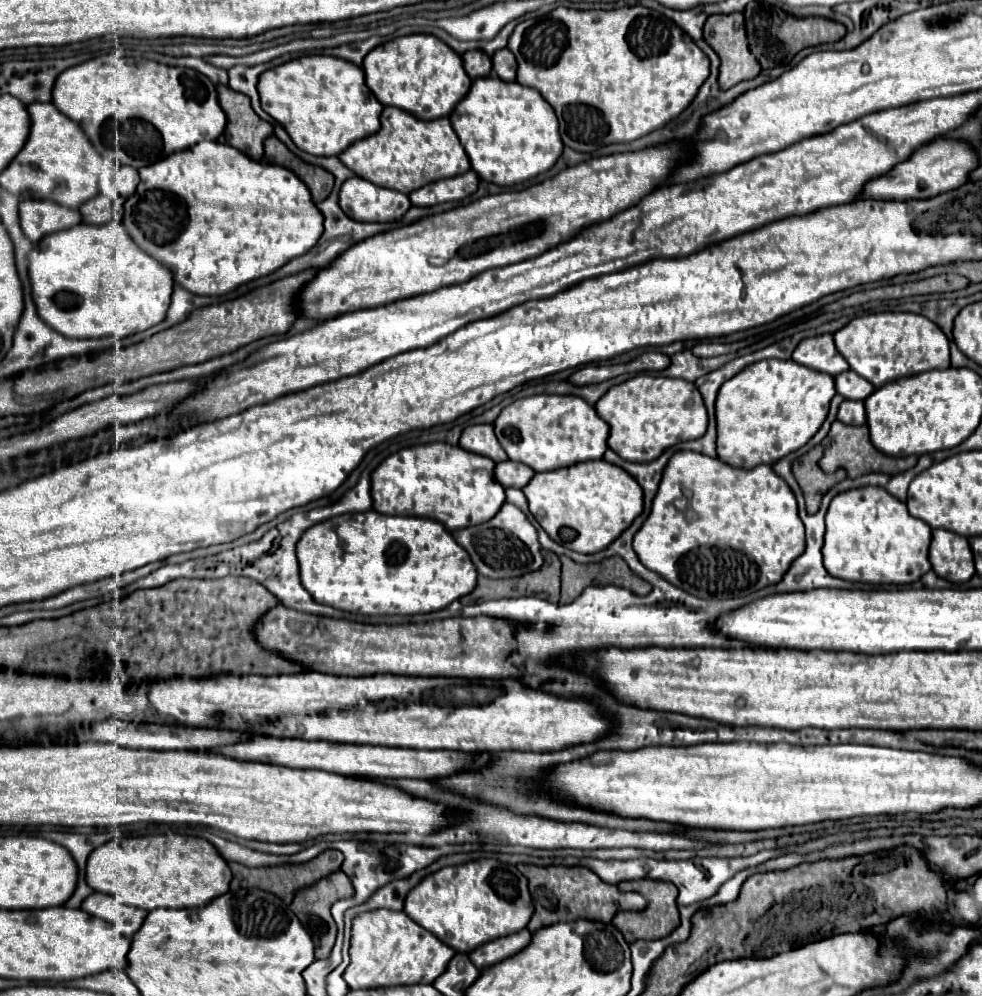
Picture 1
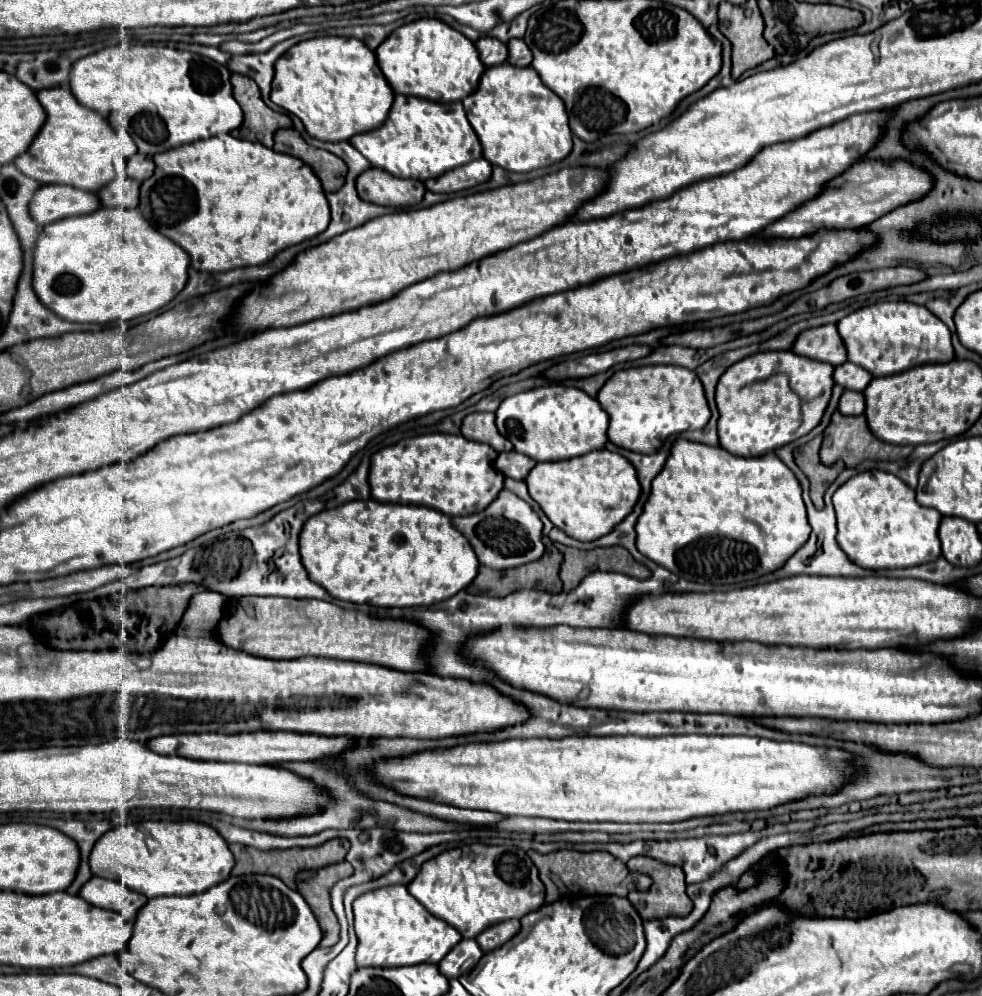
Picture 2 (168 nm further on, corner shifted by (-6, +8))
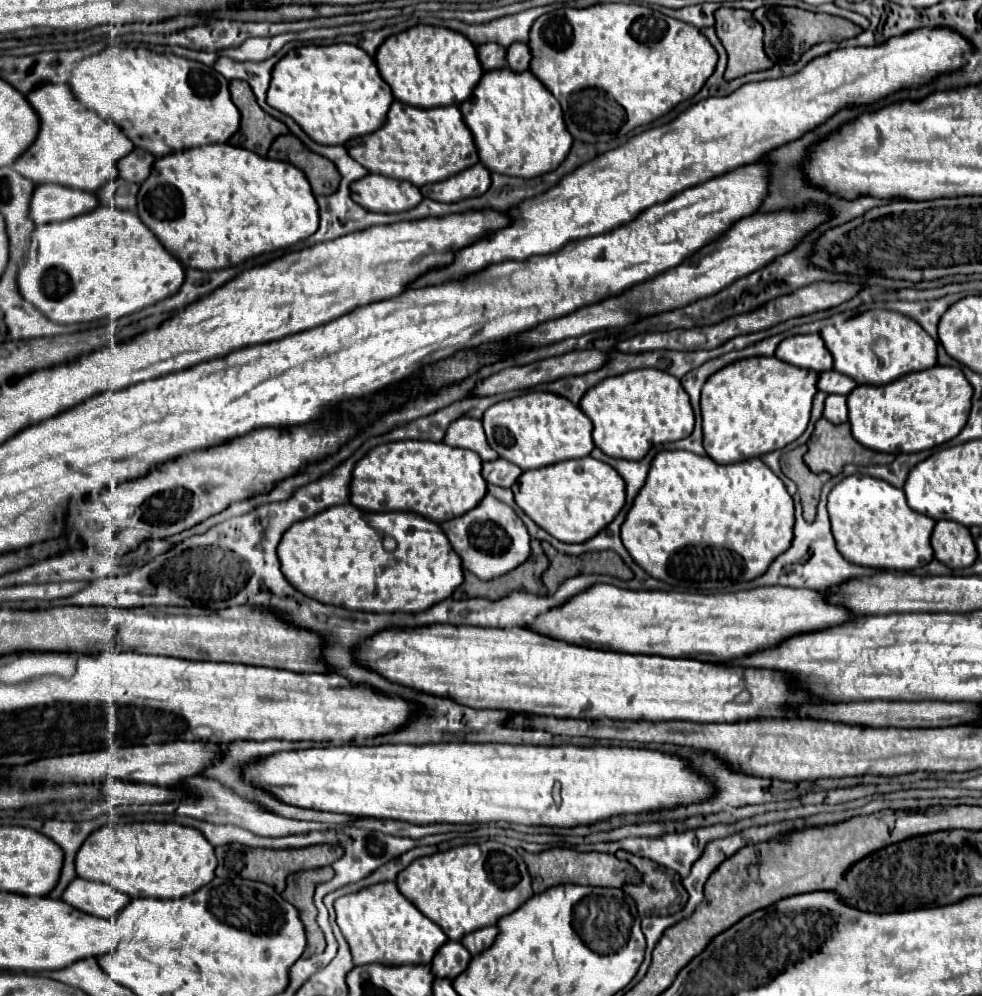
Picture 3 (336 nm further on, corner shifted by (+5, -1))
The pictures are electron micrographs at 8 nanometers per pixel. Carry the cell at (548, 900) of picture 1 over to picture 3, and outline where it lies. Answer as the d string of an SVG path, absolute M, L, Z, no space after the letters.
M519 848L519 854L523 856L527 870L533 878L533 890L535 894L541 894L557 884L585 884L585 886L615 886L621 888L625 882L639 882L639 872L625 860L619 860L615 854L605 852L577 852L571 848L551 848L539 854L531 854L523 848Z

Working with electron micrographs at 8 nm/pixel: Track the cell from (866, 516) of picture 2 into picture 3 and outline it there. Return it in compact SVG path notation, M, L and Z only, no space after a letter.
M863 474L847 476L831 490L827 510L837 548L849 562L871 568L913 570L933 560L933 548L929 544L935 526L933 518L911 510L903 490L885 480Z

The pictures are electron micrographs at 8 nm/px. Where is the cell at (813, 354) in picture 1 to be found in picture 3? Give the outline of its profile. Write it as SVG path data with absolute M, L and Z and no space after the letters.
M819 334L789 336L777 346L775 356L787 364L809 368L815 372L825 372L833 368L833 358Z

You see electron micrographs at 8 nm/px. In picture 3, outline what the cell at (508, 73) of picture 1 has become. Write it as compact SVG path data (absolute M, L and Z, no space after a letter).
M515 42L513 46L509 46L507 50L507 64L513 72L523 72L529 68L531 62L531 50L527 44L523 42Z

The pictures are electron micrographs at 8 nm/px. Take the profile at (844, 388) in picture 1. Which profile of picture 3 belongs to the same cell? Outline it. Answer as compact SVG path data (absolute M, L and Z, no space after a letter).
M829 370L829 372L821 372L819 380L817 380L817 388L827 394L839 394L848 396L853 388L857 386L857 382L853 382L853 378L837 372L837 370Z

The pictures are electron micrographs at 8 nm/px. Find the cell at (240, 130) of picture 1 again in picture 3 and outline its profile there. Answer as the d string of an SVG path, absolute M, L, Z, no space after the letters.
M233 80L231 86L231 98L235 102L235 106L241 112L241 126L237 130L237 142L243 148L249 148L251 152L265 156L271 142L281 136L287 134L289 128L275 120L273 116L269 116L267 112L261 110L261 106L257 104L257 98L253 94L253 90L249 90L247 82L241 80Z

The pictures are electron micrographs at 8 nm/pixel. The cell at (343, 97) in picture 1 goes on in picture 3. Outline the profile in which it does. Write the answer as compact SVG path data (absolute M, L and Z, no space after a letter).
M331 44L331 46L301 46L285 54L273 70L273 86L269 86L267 102L279 112L291 116L317 144L345 144L355 136L375 132L385 124L389 106L393 102L389 84L383 82L375 58L353 44Z

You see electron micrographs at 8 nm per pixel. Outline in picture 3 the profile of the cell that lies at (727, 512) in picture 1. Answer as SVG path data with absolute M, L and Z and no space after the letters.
M665 450L655 456L647 482L621 524L621 540L633 560L649 576L681 590L691 586L695 590L713 592L733 582L749 582L761 576L769 568L769 562L791 546L793 522L793 498L785 484L759 458L737 464L717 464L709 456L697 456L687 450Z

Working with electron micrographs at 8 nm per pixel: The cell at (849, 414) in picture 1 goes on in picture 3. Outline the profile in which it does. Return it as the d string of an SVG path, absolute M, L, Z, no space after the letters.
M827 396L823 416L833 424L847 422L847 398L845 396Z

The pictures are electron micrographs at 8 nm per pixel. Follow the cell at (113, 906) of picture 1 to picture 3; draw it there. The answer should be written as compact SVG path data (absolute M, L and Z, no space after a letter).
M75 878L65 888L61 900L85 914L93 914L101 918L117 918L119 912L127 906L129 896L121 894L119 890L113 890L113 886L105 882Z

